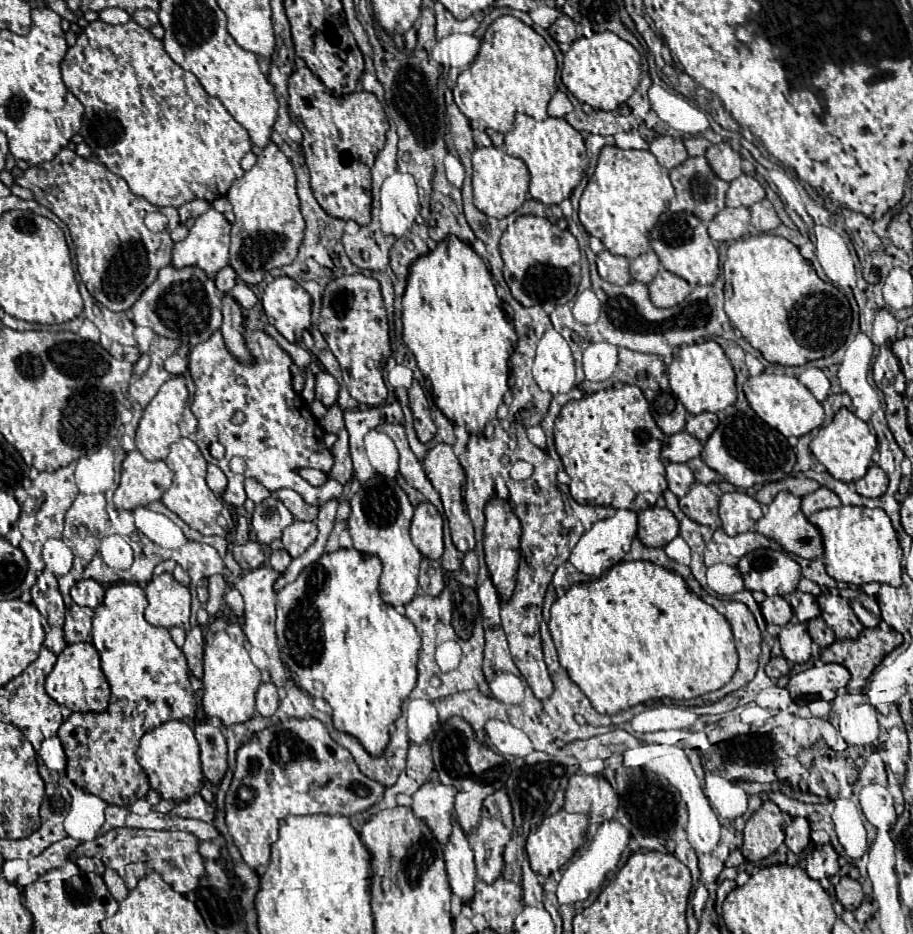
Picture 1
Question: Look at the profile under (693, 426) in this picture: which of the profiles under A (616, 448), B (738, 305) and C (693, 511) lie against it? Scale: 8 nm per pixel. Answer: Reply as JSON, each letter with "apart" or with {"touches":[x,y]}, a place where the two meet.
{"A":"apart","B":"apart","C":"apart"}

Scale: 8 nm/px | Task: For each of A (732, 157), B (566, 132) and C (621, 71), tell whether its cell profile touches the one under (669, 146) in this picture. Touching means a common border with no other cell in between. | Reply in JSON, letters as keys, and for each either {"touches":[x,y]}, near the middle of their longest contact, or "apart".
{"A":"apart","B":"apart","C":"apart"}

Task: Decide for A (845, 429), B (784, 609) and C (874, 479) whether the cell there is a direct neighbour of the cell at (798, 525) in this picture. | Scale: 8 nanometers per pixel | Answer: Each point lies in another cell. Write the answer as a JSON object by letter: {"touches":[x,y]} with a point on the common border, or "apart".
{"A":"apart","B":"apart","C":"apart"}

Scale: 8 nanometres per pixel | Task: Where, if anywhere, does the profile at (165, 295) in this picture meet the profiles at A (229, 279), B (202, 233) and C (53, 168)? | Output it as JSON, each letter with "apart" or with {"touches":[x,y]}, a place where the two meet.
{"A":{"touches":[217,287]},"B":{"touches":[195,266]},"C":{"touches":[149,285]}}

